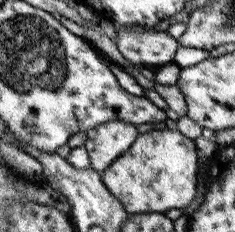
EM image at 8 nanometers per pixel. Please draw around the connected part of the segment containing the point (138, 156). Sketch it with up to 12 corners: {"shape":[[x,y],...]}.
{"shape":[[171,125],[102,173],[128,214],[183,210],[200,154]]}

